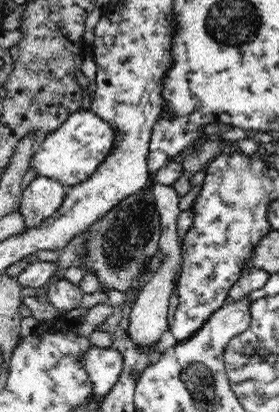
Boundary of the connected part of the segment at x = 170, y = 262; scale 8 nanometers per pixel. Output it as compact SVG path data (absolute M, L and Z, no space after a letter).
M155 183L153 186L153 195L156 199L156 206L160 213L161 233L158 239L158 251L163 254L161 267L151 275L139 289L134 297L129 310L129 327L127 334L138 349L153 349L165 331L170 330L169 319L167 318L167 309L169 309L169 299L176 287L176 280L182 269L182 246L179 244L179 235L177 234L177 217L181 213L179 209L180 195L173 189L172 185L165 186Z

